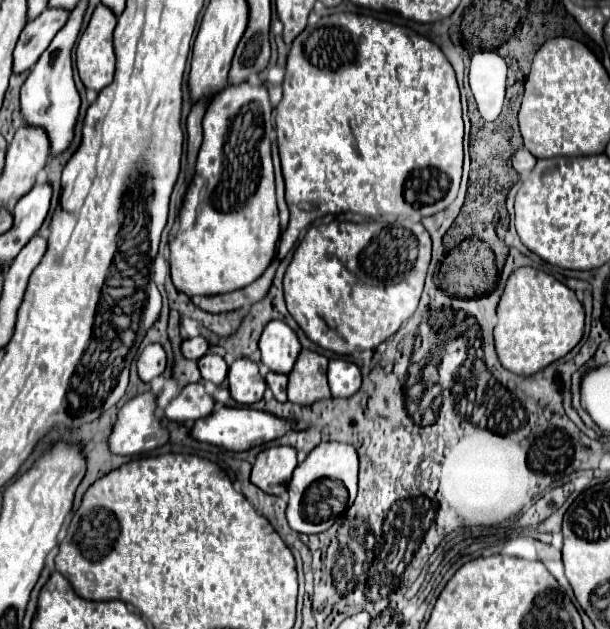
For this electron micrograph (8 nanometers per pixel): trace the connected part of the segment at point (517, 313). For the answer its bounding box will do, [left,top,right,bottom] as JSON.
[495,268,585,374]

